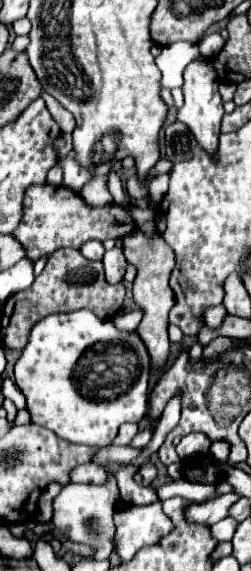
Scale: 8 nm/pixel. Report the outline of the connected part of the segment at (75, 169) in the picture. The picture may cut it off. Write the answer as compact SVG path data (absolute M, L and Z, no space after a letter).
M61 157L59 165L63 169L63 187L71 187L73 191L79 193L81 187L93 179L93 173L85 171L85 167L81 167L73 157Z

